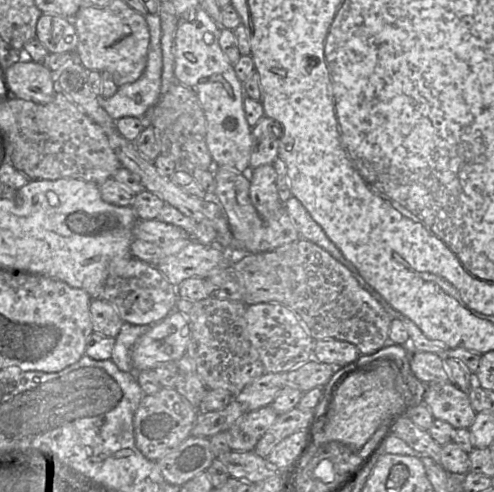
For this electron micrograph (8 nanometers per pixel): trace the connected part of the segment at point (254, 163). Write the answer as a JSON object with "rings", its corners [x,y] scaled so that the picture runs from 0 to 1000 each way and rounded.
{"rings":[[[532,236],[508,262],[506,341],[553,335],[565,319],[571,258],[555,242]]]}

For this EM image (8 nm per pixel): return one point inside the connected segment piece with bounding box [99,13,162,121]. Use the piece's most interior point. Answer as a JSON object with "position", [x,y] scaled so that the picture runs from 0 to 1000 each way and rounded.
{"position":[271,203]}

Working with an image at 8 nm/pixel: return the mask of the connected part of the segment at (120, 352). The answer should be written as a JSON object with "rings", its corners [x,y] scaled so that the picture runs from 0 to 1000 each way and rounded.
{"rings":[[[251,654],[233,687],[225,732],[249,756],[269,756],[267,720],[277,693],[308,669],[304,661],[267,661]]]}

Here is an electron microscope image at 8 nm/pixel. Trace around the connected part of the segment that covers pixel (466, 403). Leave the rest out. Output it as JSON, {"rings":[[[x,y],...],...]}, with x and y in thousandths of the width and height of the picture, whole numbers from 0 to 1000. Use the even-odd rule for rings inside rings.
{"rings":[[[917,776],[866,778],[862,783],[856,819],[870,831],[879,852],[903,856],[921,872],[949,872],[966,839],[953,825],[947,795],[933,793]]]}

